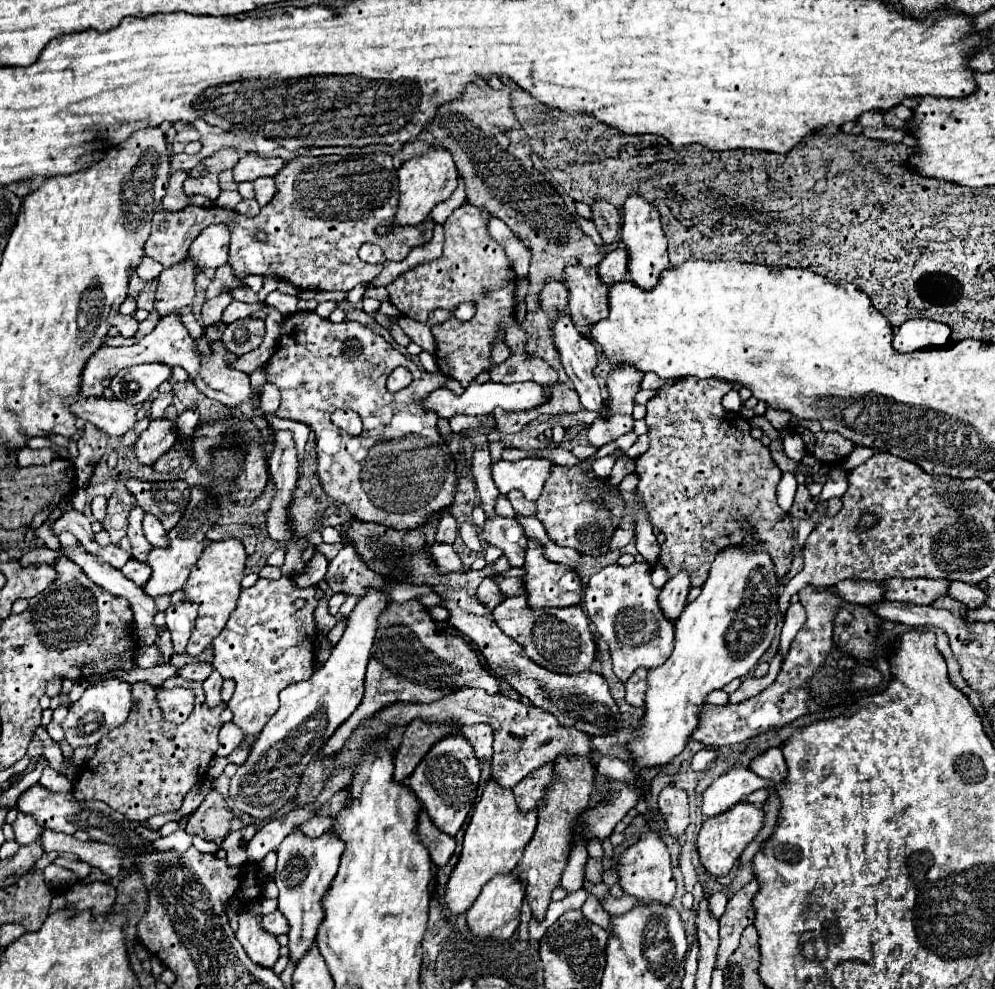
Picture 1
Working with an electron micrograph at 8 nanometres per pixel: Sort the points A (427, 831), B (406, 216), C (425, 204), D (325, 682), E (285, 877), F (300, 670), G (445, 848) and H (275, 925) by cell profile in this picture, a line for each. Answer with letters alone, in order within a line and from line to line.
A G
B C
D
E
F
H

